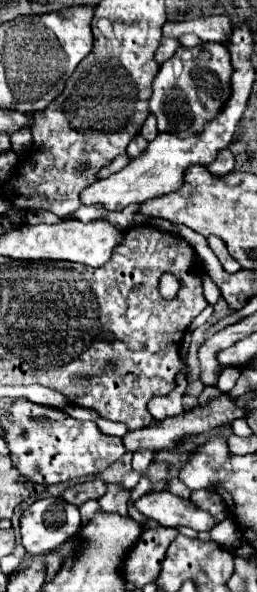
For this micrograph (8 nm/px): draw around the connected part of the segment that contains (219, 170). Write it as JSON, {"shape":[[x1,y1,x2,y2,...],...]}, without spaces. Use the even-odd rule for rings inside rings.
{"shape":[[220,150,218,158,208,166,214,176,226,176,234,168,234,156,230,150]]}

